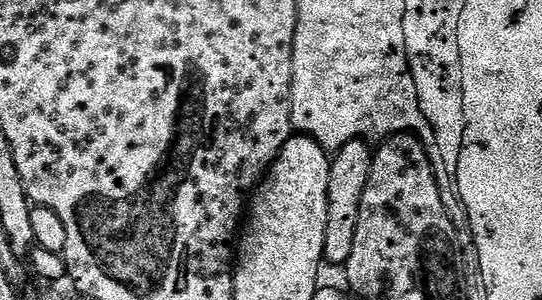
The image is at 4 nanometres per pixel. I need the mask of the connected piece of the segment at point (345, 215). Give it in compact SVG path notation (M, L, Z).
M365 139L348 142L333 153L328 174L328 226L324 230L324 260L327 265L345 266L352 255L356 239L356 222L360 222L360 198L364 198L364 186L368 186L368 174L372 170L374 152Z

